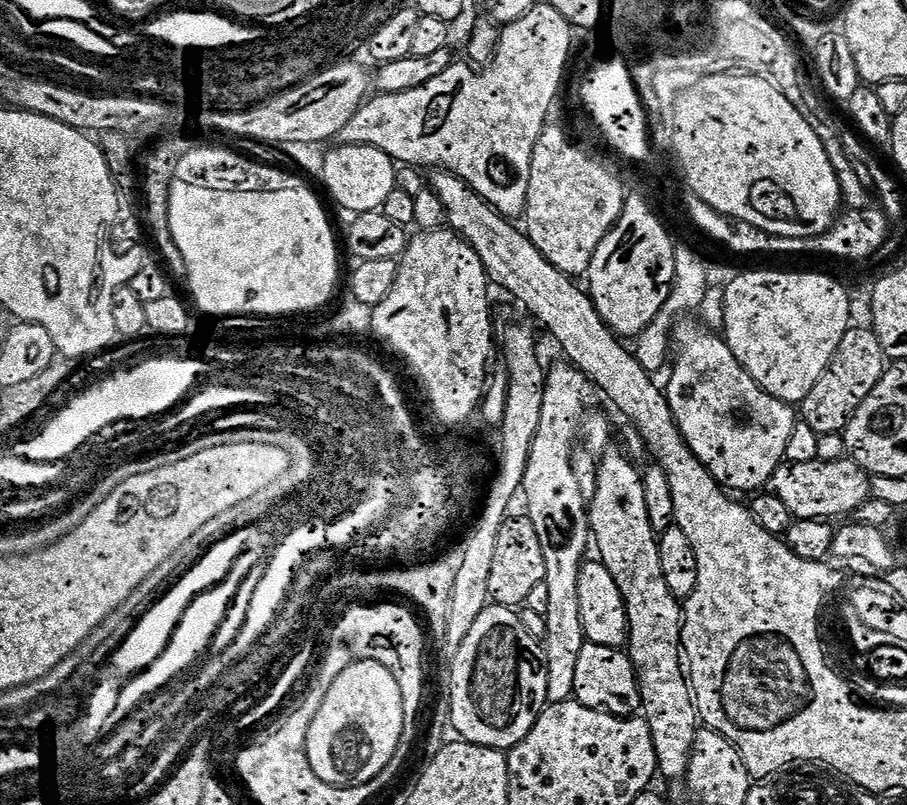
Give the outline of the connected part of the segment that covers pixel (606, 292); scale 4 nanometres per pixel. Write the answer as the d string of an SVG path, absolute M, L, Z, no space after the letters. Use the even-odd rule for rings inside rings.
M624 224L624 228L614 228L616 232L609 230L598 250L594 250L594 258L586 273L586 291L600 317L617 337L636 338L654 321L671 293L677 245L672 242L668 228L663 232L660 228L652 228L656 236L648 236L648 240L644 240L644 248L656 248L656 256L624 256L620 248L632 248L632 244L628 244L628 240L632 240L632 236L628 236L628 224ZM620 232L624 232L624 236L620 236Z

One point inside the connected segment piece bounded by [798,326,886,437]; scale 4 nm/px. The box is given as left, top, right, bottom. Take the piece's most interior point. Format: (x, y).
(858, 364)

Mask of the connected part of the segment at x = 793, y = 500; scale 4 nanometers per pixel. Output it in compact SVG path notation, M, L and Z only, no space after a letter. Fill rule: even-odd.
M851 458L822 462L811 460L801 464L783 463L770 477L770 492L785 504L792 518L831 521L831 516L854 514L870 499L870 477Z

